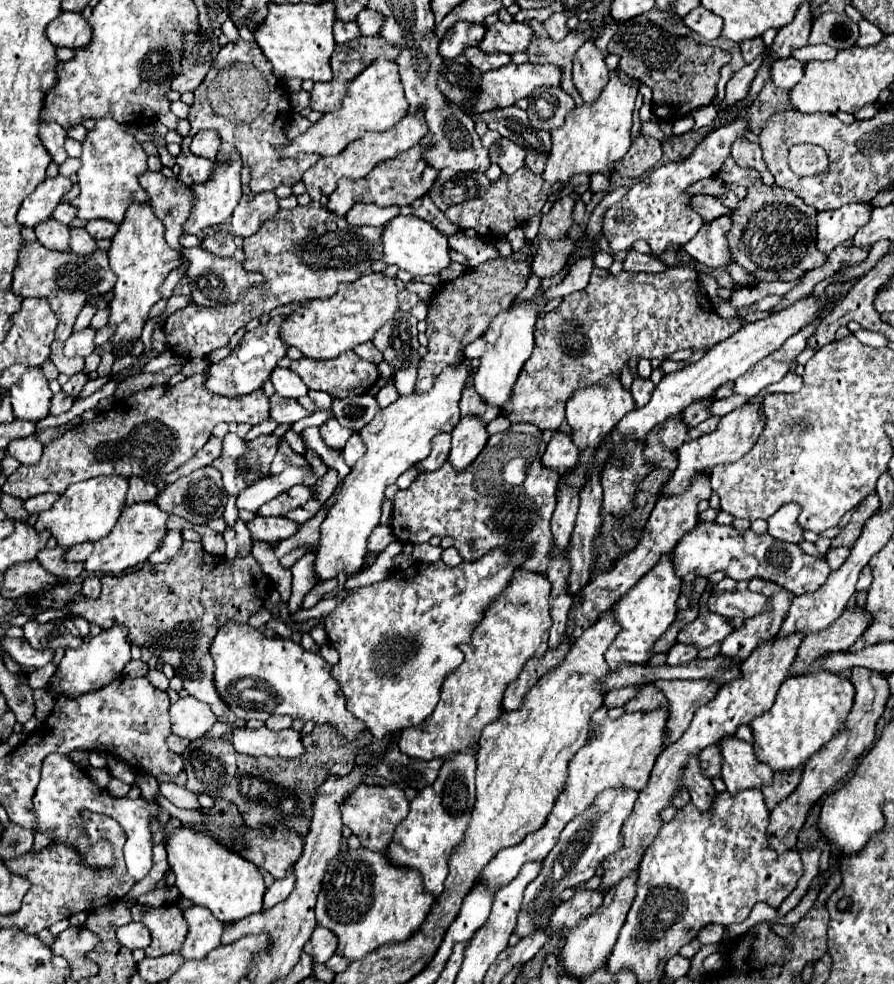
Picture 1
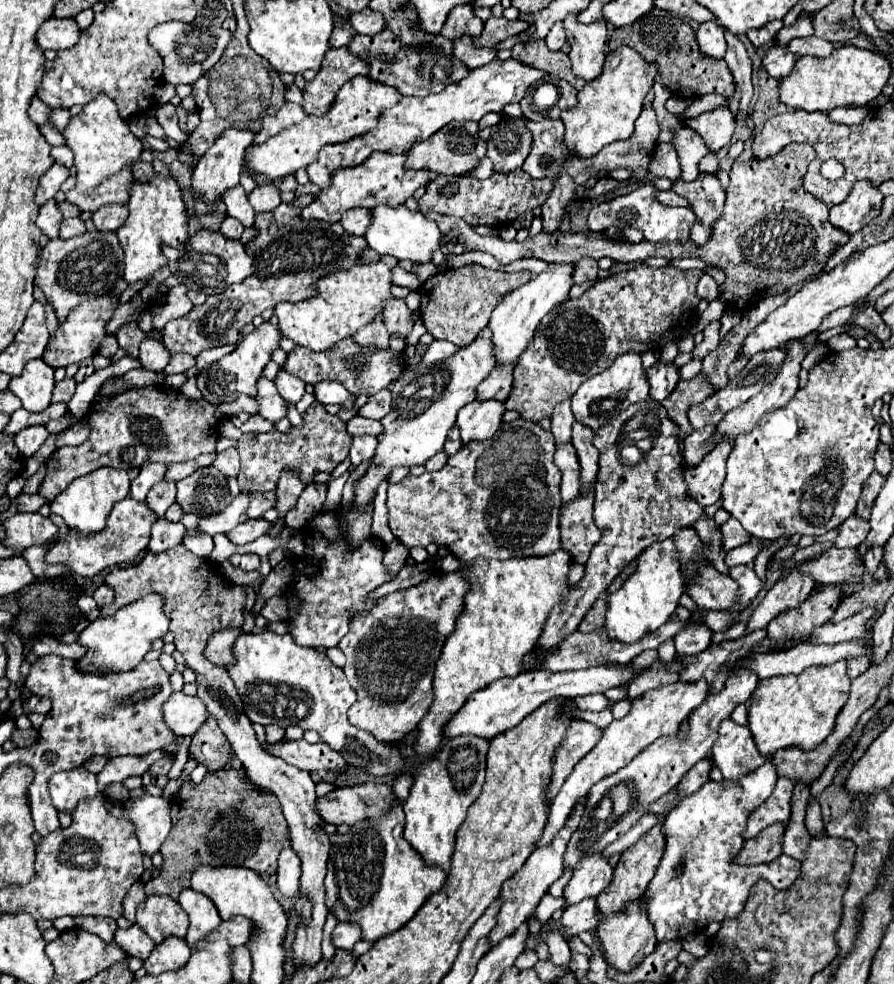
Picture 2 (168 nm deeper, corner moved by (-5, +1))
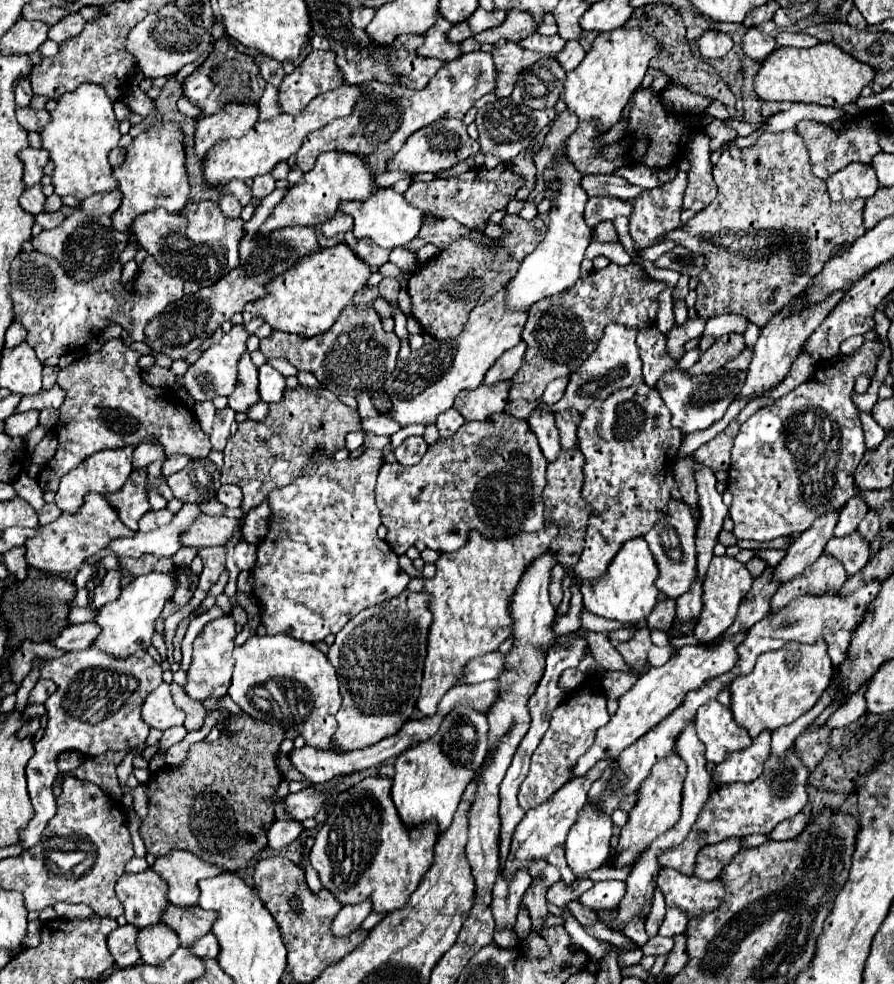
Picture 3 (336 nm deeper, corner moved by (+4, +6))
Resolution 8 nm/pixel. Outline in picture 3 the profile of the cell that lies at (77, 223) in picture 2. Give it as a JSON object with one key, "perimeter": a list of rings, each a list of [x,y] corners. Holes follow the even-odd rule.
{"perimeter":[[[56,211],[56,213],[40,213],[36,215],[36,223],[42,225],[42,229],[52,229],[56,225],[60,225],[64,221],[64,213],[62,211]]]}

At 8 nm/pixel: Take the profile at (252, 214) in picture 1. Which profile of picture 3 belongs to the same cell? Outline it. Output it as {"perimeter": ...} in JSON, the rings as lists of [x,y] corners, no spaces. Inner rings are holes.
{"perimeter":[[[268,173],[268,175],[260,175],[254,179],[252,183],[252,197],[254,199],[264,199],[268,193],[272,193],[276,189],[274,185],[274,177]]]}

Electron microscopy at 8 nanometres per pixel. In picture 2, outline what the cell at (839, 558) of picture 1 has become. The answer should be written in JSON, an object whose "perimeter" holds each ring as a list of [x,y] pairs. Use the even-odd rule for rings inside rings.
{"perimeter":[[[853,514],[853,518],[847,518],[847,522],[839,526],[839,534],[833,544],[837,548],[857,548],[867,538],[869,530],[871,530],[869,522]]]}

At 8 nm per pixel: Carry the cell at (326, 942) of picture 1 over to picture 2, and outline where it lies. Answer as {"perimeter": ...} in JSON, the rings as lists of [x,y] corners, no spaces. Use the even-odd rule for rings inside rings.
{"perimeter":[[[339,922],[333,930],[333,944],[341,950],[351,950],[355,942],[361,940],[361,928],[355,922]]]}

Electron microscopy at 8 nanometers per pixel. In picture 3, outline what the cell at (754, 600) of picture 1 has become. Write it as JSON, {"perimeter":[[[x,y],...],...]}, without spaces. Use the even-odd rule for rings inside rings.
{"perimeter":[[[672,499],[668,505],[668,517],[660,519],[654,529],[644,537],[650,545],[650,551],[654,553],[654,559],[658,563],[660,575],[656,579],[656,587],[666,593],[672,599],[678,599],[680,595],[688,593],[692,587],[692,581],[696,581],[696,545],[694,545],[694,535],[696,535],[696,521],[690,515],[690,509],[684,501]]]}

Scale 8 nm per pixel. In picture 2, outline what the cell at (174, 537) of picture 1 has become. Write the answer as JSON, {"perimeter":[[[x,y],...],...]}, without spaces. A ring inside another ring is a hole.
{"perimeter":[[[159,518],[151,528],[151,542],[149,552],[165,552],[177,544],[181,544],[181,534],[185,534],[185,528],[181,522],[169,522],[165,518]]]}

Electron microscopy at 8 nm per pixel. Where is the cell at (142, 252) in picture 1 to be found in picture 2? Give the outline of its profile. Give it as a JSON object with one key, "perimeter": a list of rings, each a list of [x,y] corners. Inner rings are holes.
{"perimeter":[[[155,174],[151,182],[133,182],[131,198],[127,202],[129,218],[117,230],[121,248],[125,252],[125,280],[129,284],[149,278],[155,274],[157,268],[165,266],[165,256],[161,254],[161,244],[181,244],[187,234],[187,206],[181,196],[181,188],[175,178]]]}

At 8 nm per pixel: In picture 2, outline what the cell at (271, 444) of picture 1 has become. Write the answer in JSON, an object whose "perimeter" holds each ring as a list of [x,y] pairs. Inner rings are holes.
{"perimeter":[[[313,402],[307,408],[307,424],[301,428],[291,426],[287,432],[265,432],[265,434],[243,434],[239,438],[241,470],[237,474],[241,492],[269,492],[275,490],[283,470],[301,474],[303,484],[311,484],[317,472],[333,472],[333,468],[349,454],[353,436],[347,432],[347,422],[325,410],[321,402]]]}

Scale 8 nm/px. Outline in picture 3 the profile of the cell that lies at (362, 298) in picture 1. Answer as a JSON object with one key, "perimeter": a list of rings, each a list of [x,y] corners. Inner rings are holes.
{"perimeter":[[[344,243],[322,249],[304,257],[296,267],[278,275],[268,283],[268,295],[258,299],[254,305],[258,315],[276,331],[296,333],[302,337],[316,337],[328,331],[346,305],[354,301],[354,295],[368,285],[372,271],[370,267],[356,257]]]}

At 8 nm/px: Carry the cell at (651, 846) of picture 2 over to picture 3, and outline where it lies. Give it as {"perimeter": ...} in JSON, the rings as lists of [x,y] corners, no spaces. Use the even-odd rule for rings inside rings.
{"perimeter":[[[672,753],[672,755],[668,755],[668,757],[664,757],[662,761],[656,763],[650,777],[644,781],[644,785],[640,785],[638,803],[630,811],[630,819],[620,831],[620,843],[618,843],[620,849],[618,849],[618,853],[614,855],[614,861],[612,861],[614,867],[634,865],[640,859],[640,855],[644,853],[644,849],[648,849],[648,845],[656,837],[660,837],[662,833],[672,829],[672,825],[680,817],[680,801],[682,801],[684,779],[686,779],[686,765],[684,765],[684,759],[680,755]]]}

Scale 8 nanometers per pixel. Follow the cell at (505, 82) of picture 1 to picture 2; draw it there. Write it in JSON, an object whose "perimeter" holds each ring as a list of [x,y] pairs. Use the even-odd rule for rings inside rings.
{"perimeter":[[[493,60],[487,66],[469,70],[469,74],[455,84],[445,86],[439,94],[429,94],[425,98],[413,98],[413,96],[401,96],[401,100],[389,108],[383,110],[377,118],[377,126],[369,130],[367,134],[361,134],[357,138],[351,138],[347,142],[329,144],[319,150],[317,160],[309,166],[309,180],[321,188],[327,188],[331,182],[331,172],[339,166],[357,166],[369,158],[371,152],[393,152],[393,154],[405,154],[413,148],[413,144],[427,140],[437,130],[441,130],[451,120],[481,120],[489,112],[501,112],[503,106],[511,102],[521,102],[525,90],[541,80],[545,72],[525,66],[517,60]]]}

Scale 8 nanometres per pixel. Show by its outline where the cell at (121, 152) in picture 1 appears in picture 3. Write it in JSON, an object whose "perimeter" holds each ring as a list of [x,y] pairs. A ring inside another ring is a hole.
{"perimeter":[[[94,83],[80,85],[80,89],[66,93],[50,115],[50,123],[42,131],[42,147],[50,151],[50,159],[56,165],[52,173],[56,195],[72,195],[78,201],[84,201],[94,193],[114,191],[118,181],[112,175],[108,153],[118,147],[122,135],[118,131],[118,119],[112,111],[112,101],[104,89]]]}

